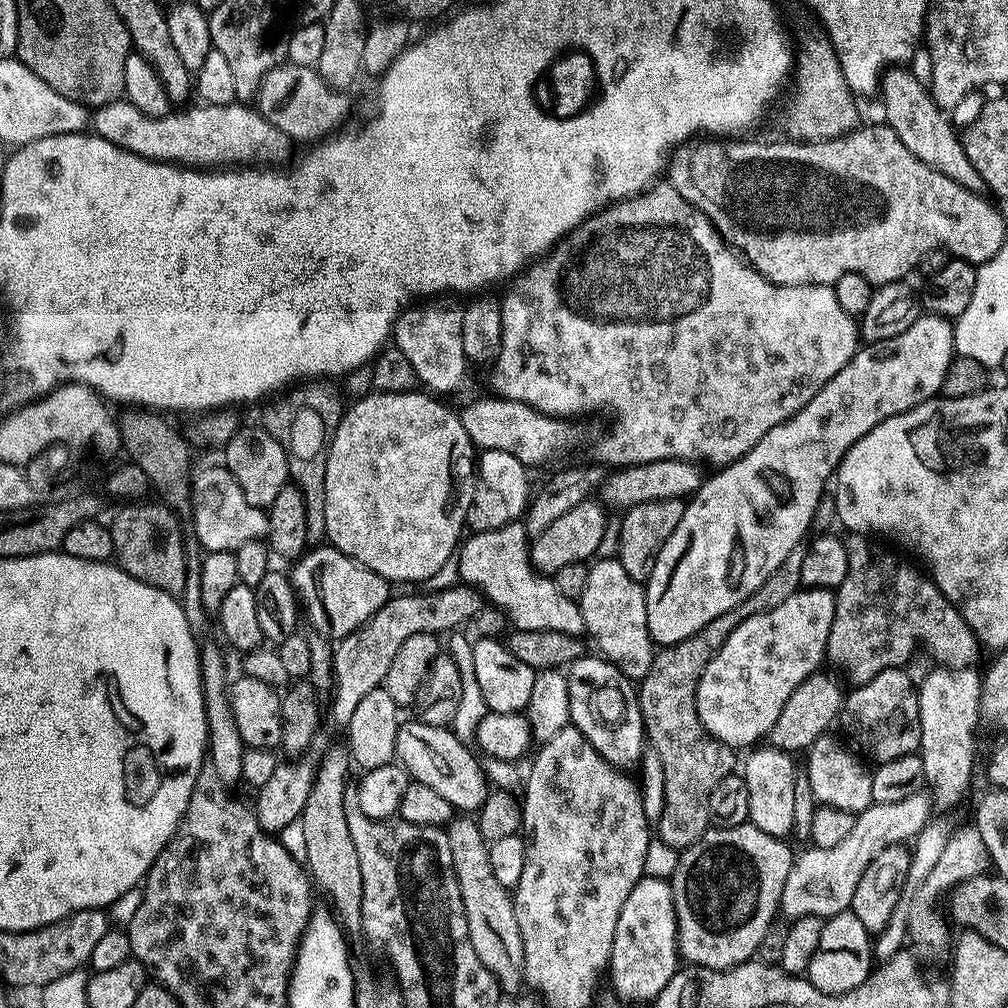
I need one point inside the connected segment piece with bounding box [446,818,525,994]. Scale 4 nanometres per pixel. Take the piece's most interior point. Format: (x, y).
(493, 931)

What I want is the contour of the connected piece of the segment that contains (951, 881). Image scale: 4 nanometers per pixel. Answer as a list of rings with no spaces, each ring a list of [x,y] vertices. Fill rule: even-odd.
[[[968,824],[964,828],[958,827],[951,833],[944,851],[934,865],[929,876],[926,877],[923,884],[912,892],[912,902],[910,904],[910,913],[908,913],[908,935],[909,941],[916,945],[914,947],[917,959],[919,961],[934,962],[942,957],[947,957],[952,946],[952,933],[948,928],[949,921],[945,913],[935,907],[936,898],[944,890],[949,891],[966,877],[981,875],[988,867],[990,861],[985,843],[982,842],[981,835],[978,834],[973,825]]]

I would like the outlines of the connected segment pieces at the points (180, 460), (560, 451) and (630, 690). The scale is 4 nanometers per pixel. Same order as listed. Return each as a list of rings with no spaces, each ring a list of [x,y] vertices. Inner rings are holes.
[[[137,408],[129,409],[122,418],[119,417],[118,427],[120,430],[120,442],[123,451],[127,451],[127,456],[144,473],[147,474],[149,485],[160,492],[161,501],[173,512],[180,516],[189,515],[192,511],[191,499],[191,470],[190,470],[190,444],[187,437],[178,432],[163,415],[152,410],[141,410]]]
[[[487,394],[481,400],[459,409],[458,415],[466,434],[470,434],[477,449],[502,450],[517,456],[525,466],[548,464],[567,452],[572,452],[584,440],[584,428],[572,418],[548,416],[529,404],[506,400],[503,396]]]
[[[596,654],[582,655],[573,664],[567,665],[566,675],[571,727],[577,728],[606,762],[621,770],[635,769],[641,763],[640,755],[646,737],[640,698],[633,681],[621,674],[609,660]]]

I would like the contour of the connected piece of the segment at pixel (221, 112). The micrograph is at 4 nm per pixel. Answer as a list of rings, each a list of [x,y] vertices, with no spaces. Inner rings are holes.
[[[121,98],[99,105],[91,113],[90,124],[95,135],[114,142],[114,146],[148,160],[163,160],[181,166],[236,166],[241,162],[255,161],[252,160],[255,156],[274,155],[282,141],[282,134],[266,122],[260,111],[239,102],[196,102],[185,112],[169,110],[162,116],[148,116],[127,98]]]

